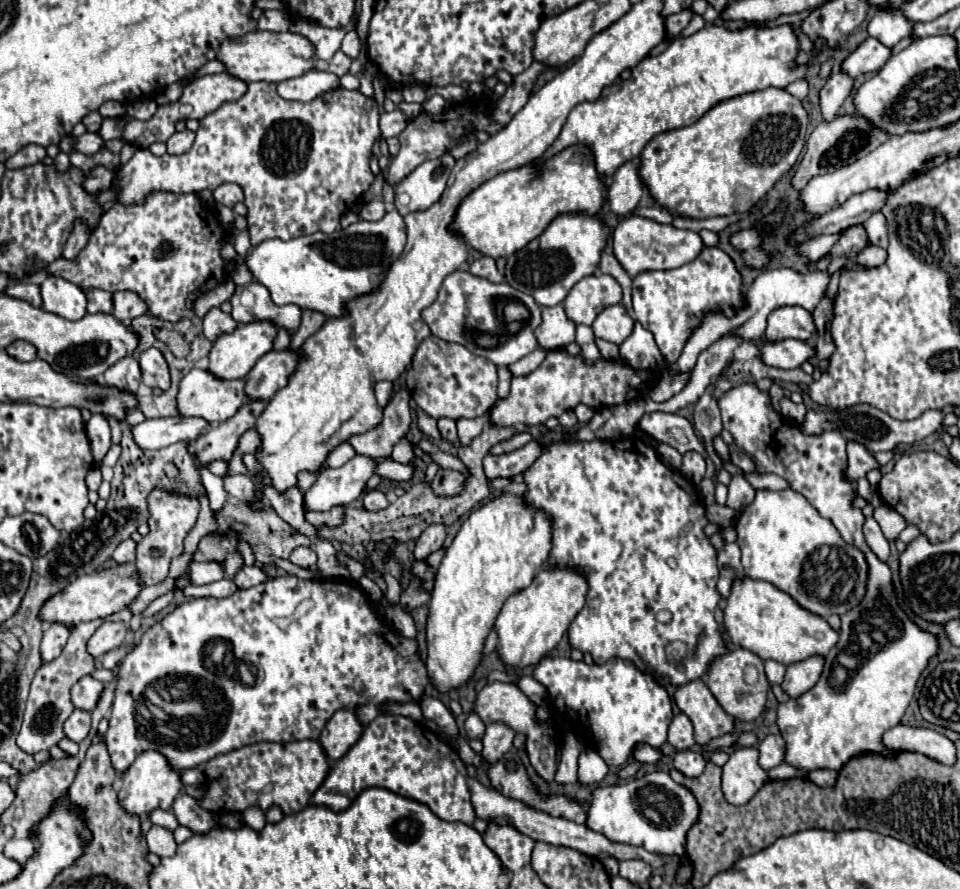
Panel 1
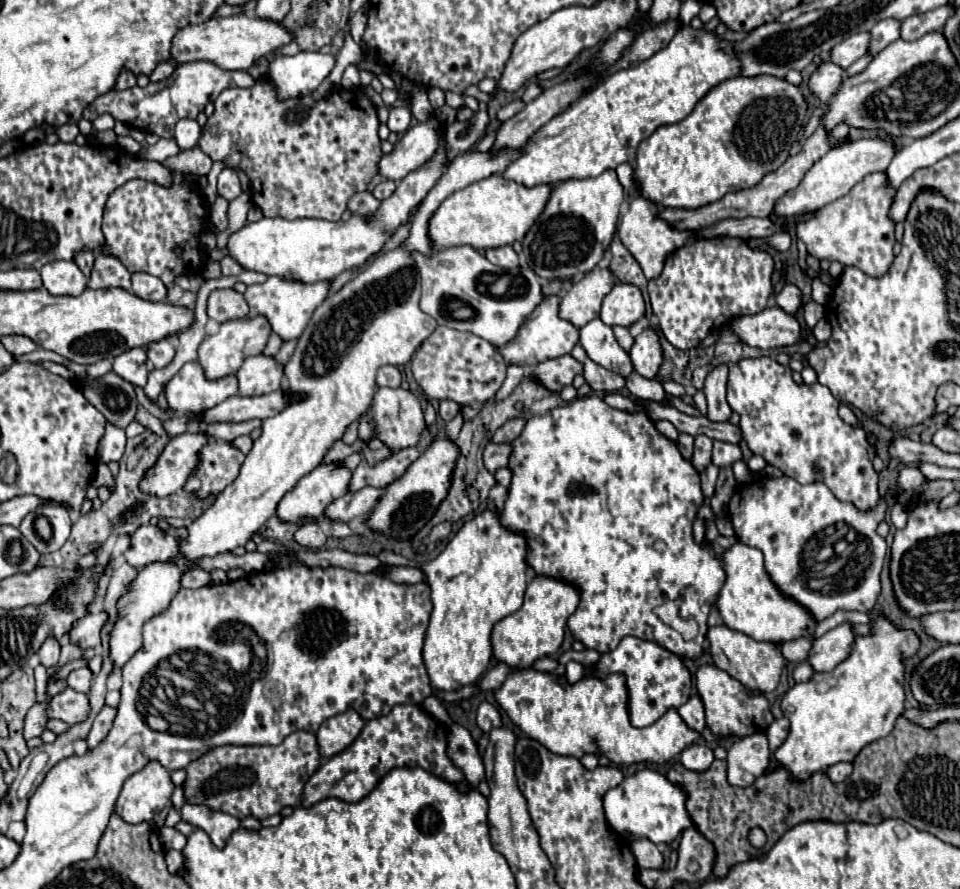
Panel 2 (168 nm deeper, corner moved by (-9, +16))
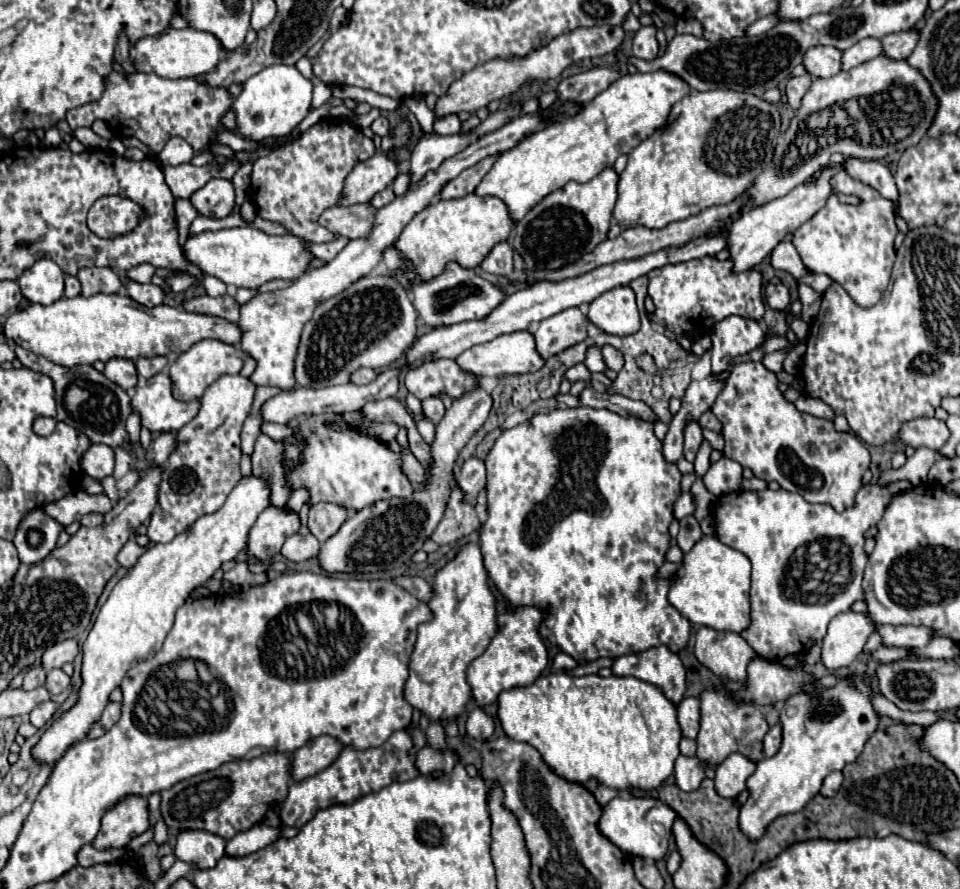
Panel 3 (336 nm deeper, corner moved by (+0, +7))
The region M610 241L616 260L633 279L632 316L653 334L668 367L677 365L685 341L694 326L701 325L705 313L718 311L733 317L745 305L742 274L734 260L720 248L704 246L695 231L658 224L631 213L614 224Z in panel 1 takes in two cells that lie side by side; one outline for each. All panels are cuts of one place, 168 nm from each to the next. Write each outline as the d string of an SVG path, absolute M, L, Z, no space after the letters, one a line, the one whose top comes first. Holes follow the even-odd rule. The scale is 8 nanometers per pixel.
M634 213L621 218L619 223L614 224L610 241L613 242L613 254L616 260L618 260L620 266L624 268L626 274L630 276L630 279L636 278L641 272L669 270L684 266L684 264L695 260L696 256L698 256L702 248L704 248L704 242L697 232L686 229L680 230L672 225L658 224L658 222L654 222L654 220L647 220L647 218L642 218Z
M704 246L695 260L684 266L638 274L633 279L632 301L633 318L653 334L656 346L666 359L668 367L675 367L683 352L685 341L688 341L694 326L701 325L705 313L718 311L725 317L736 316L737 309L745 305L745 287L742 282L742 274L737 270L734 260L720 248Z

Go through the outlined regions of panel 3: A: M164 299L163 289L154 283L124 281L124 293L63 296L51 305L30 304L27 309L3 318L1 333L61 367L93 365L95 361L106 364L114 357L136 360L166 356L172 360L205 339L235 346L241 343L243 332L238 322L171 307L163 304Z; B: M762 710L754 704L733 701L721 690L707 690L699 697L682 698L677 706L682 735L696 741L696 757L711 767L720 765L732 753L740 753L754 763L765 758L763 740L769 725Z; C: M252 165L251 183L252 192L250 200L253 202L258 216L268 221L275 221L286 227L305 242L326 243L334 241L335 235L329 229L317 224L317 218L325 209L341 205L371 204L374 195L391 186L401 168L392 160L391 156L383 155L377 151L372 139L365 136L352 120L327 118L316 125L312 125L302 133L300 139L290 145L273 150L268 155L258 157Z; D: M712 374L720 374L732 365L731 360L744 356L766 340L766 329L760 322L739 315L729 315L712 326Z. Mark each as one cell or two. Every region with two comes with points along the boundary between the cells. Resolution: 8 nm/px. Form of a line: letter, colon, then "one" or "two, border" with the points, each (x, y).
A: two, border (124, 293), (147, 306), (162, 304)
B: two, border (699, 697), (699, 728), (695, 740)
C: two, border (378, 151), (362, 160), (346, 175), (340, 189), (338, 204)
D: one

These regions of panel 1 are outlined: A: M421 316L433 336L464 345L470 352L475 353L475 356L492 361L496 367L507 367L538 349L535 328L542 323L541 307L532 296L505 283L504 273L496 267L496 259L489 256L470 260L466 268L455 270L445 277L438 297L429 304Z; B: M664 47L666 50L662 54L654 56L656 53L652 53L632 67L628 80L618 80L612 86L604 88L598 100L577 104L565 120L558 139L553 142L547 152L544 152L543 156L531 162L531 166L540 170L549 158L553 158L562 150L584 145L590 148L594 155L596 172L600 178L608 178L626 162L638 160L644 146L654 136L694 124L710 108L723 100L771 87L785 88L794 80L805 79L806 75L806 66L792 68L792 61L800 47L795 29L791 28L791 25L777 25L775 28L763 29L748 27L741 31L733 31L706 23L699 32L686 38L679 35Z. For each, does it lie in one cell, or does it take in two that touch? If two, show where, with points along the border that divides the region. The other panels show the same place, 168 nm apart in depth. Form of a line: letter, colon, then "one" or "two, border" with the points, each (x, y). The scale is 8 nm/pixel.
A: two, border (467, 267), (473, 274), (491, 281), (504, 283)
B: one

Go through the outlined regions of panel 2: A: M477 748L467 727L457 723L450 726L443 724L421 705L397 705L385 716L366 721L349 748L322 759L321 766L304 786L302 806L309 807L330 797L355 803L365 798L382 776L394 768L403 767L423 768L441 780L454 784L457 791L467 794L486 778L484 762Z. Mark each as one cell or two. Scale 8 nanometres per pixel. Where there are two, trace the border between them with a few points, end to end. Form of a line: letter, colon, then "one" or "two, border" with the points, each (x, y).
A: two, border (449, 726), (447, 728), (448, 757), (474, 788)

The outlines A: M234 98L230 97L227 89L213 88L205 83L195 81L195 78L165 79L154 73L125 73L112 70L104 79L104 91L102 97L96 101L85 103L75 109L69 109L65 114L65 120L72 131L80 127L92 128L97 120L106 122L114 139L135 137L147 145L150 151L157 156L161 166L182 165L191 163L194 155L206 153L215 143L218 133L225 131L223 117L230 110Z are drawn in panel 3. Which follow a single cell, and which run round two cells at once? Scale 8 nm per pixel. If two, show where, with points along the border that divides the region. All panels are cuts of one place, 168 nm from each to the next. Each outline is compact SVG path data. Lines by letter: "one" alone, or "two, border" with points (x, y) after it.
A: two, border (195, 153), (180, 136), (174, 136), (157, 156)

